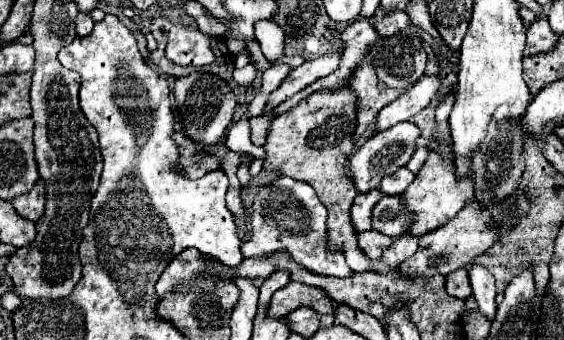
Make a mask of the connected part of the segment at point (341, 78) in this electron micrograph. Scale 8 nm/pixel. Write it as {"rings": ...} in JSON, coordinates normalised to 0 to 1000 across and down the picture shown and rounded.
{"rings":[[[633,59],[633,65],[626,65],[626,71],[605,100],[605,112],[612,118],[612,135],[608,135],[608,165],[605,165],[601,200],[598,200],[590,218],[583,218],[583,224],[562,235],[559,247],[551,247],[551,253],[544,253],[541,265],[527,271],[520,288],[512,288],[512,294],[505,294],[502,306],[495,306],[488,335],[498,335],[498,329],[520,318],[530,294],[537,294],[541,282],[548,282],[548,276],[555,276],[555,271],[562,271],[562,265],[598,259],[601,247],[612,247],[612,241],[626,224],[629,200],[640,188],[644,165],[647,165],[647,159],[658,147],[658,135],[668,124],[668,100],[665,100],[661,76],[658,76],[651,59]]]}

